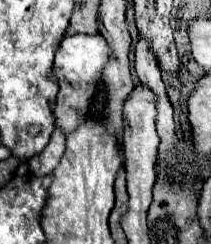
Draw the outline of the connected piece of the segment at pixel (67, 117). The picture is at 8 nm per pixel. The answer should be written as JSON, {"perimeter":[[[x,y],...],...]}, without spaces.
{"perimeter":[[[66,35],[60,39],[56,47],[56,79],[58,79],[58,95],[54,103],[56,125],[64,129],[64,133],[74,131],[80,123],[86,121],[90,113],[92,97],[98,89],[98,77],[108,59],[106,41],[100,35]]]}

